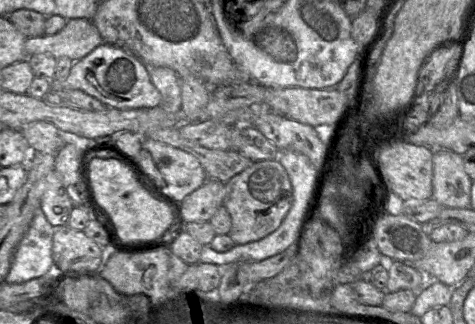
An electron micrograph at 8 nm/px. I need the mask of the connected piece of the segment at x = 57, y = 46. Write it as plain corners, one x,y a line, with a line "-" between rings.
69,19
65,27
54,35
27,38
26,57
47,53
56,59
68,57
73,62
88,55
103,43
102,37
89,19

